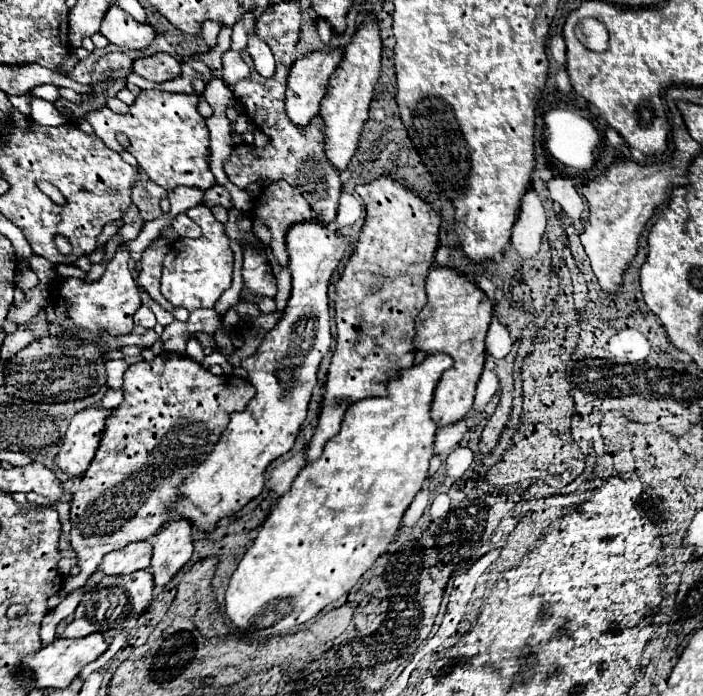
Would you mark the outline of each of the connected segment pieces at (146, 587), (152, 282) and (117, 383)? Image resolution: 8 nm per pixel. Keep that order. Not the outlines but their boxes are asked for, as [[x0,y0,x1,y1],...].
[[61,569,155,637],[137,235,173,309],[107,361,129,389]]

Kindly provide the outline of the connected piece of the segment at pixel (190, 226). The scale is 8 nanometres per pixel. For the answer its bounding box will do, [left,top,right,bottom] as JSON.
[171,213,201,237]

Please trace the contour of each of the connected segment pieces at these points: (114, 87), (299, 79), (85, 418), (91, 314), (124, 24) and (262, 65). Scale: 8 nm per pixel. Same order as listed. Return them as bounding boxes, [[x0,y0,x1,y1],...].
[[55,51,135,119],[287,49,343,127],[55,407,113,475],[59,249,141,335],[101,5,155,49],[247,33,275,77]]

